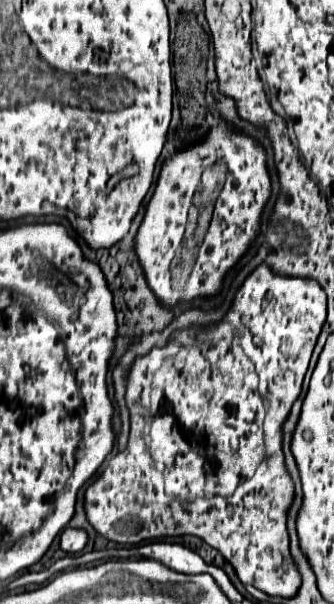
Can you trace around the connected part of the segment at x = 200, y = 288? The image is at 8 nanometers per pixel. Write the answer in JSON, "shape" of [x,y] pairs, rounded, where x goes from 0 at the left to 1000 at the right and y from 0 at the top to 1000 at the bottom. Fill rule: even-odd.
{"shape":[[[680,205],[644,209],[620,222],[620,232],[596,235],[590,242],[530,248],[512,262],[500,262],[470,301],[470,315],[440,341],[428,371],[404,394],[410,401],[404,414],[434,447],[440,470],[464,483],[476,500],[494,500],[494,507],[512,510],[530,497],[566,500],[584,490],[620,490],[656,483],[674,450],[698,444],[710,427],[722,427],[722,421],[740,417],[751,397],[775,387],[775,361],[787,341],[805,331],[805,321],[811,321],[811,298],[793,275],[787,245],[757,228],[692,215]],[[662,265],[668,275],[680,278],[668,315],[656,318],[656,328],[644,334],[632,371],[596,411],[590,437],[560,470],[536,483],[524,483],[506,464],[506,437],[518,430],[518,414],[542,404],[560,368],[560,348],[575,339],[578,318],[602,298],[608,281],[632,275],[632,268],[662,268]]]}

